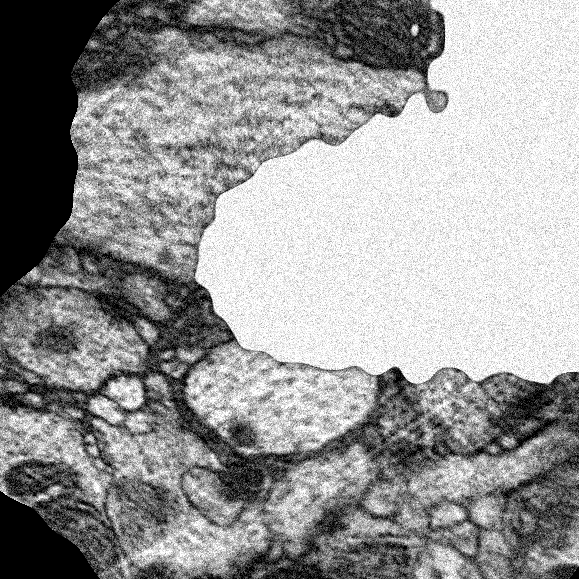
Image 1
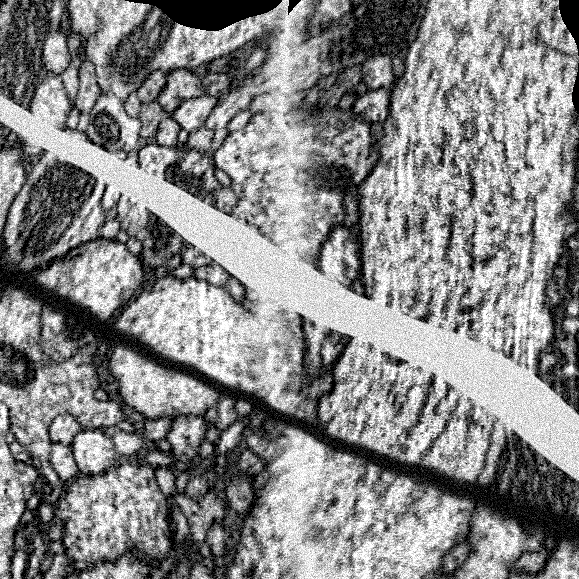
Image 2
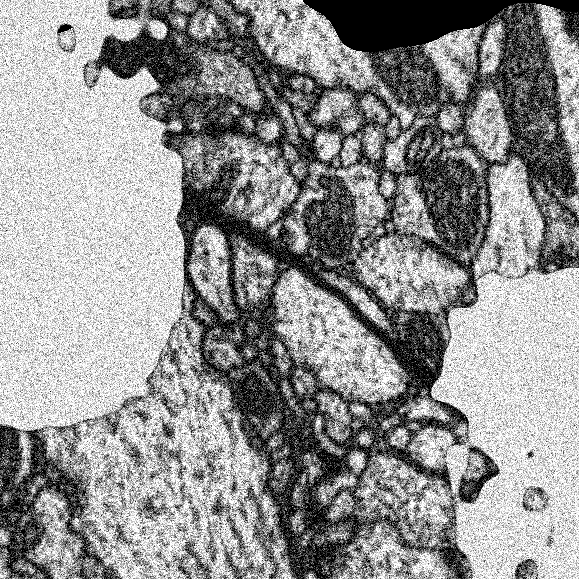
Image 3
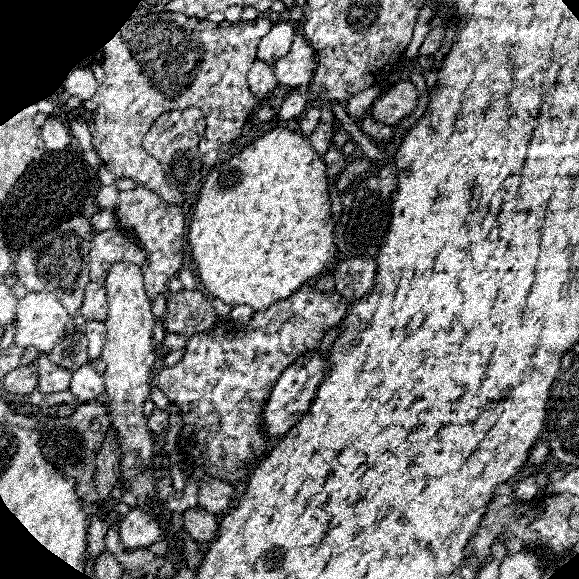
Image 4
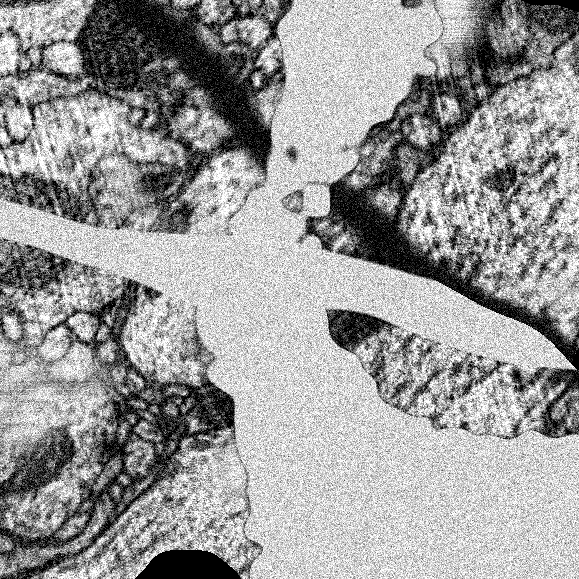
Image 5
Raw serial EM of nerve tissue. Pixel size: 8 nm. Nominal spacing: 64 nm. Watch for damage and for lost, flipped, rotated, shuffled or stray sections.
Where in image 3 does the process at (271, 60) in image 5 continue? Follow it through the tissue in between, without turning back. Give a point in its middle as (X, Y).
(327, 142)

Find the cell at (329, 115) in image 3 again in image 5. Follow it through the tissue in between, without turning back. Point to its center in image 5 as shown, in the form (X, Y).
(248, 28)

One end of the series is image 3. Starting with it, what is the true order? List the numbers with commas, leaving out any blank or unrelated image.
3, 2, 1, 4, 5

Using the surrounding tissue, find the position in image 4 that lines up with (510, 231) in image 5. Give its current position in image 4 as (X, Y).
(327, 542)

